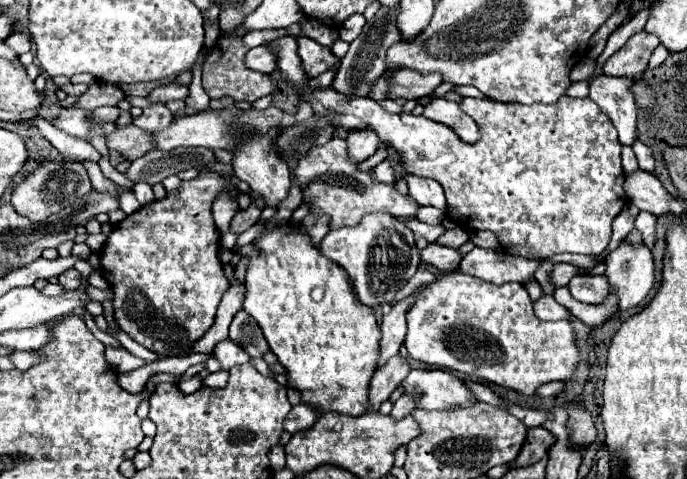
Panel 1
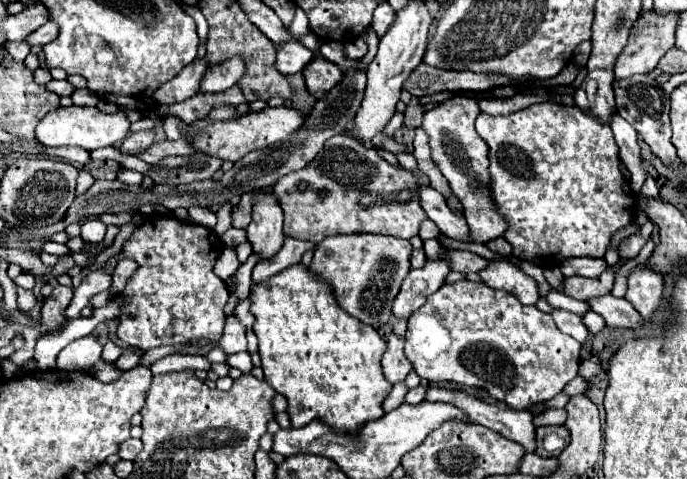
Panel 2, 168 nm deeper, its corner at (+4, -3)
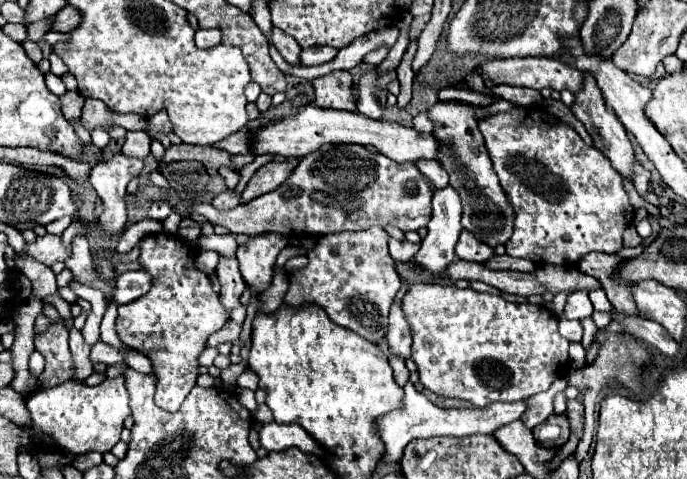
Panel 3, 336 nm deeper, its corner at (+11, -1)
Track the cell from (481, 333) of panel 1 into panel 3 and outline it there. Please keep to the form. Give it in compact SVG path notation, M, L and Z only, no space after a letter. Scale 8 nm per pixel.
M412 285L408 289L408 293L404 295L404 299L402 299L402 309L406 313L408 323L412 323L412 337L414 337L412 359L418 365L420 383L426 389L430 389L432 393L436 393L436 395L462 399L462 401L468 401L472 407L480 409L480 407L486 407L488 403L494 403L496 395L498 395L498 401L516 401L518 395L536 395L538 391L546 391L558 377L564 377L564 373L566 373L566 367L568 367L568 345L570 343L560 337L560 333L558 333L558 317L554 313L550 313L544 305L510 303L510 301L506 301L502 297L496 297L496 295L490 295L490 293L478 293L472 287L458 289L456 285L446 285L446 287L440 287L440 285Z

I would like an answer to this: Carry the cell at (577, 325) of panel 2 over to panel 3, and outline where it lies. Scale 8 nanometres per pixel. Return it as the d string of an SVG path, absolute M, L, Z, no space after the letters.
M560 319L560 335L568 341L582 341L582 325L580 321L570 321L570 319Z

